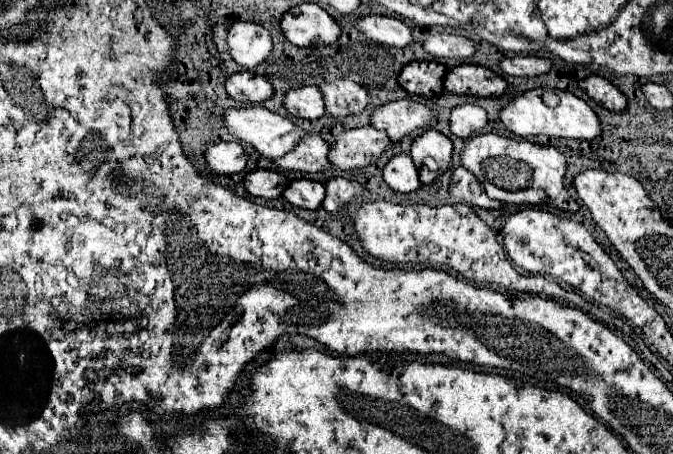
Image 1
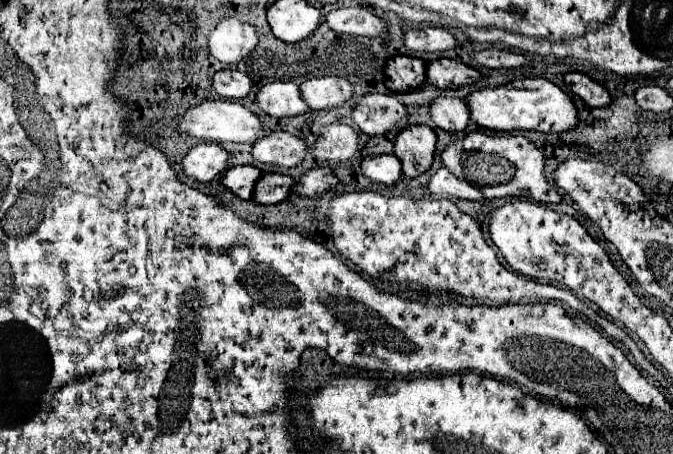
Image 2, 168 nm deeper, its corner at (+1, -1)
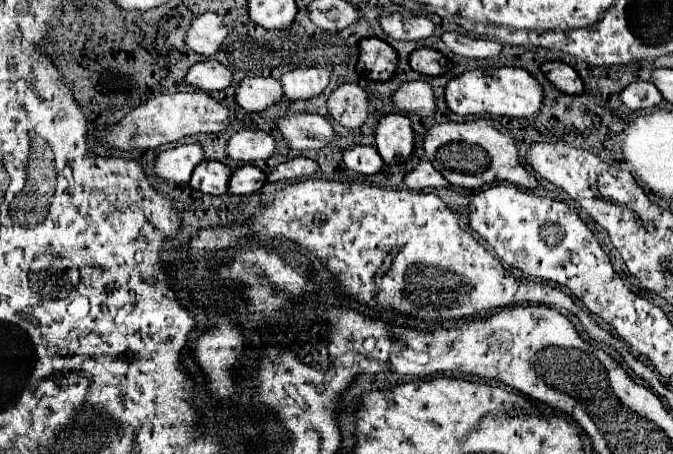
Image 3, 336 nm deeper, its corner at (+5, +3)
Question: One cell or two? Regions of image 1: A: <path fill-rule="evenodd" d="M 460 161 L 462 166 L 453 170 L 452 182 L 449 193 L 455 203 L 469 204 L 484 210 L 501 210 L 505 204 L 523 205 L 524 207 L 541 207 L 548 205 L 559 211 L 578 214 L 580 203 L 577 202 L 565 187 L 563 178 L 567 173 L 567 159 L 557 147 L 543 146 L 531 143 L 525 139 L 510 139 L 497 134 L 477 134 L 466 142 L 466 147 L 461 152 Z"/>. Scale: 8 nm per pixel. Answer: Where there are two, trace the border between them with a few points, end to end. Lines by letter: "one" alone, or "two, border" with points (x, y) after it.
A: two, border (462, 166), (464, 165), (476, 177), (491, 198), (499, 200), (504, 205)

